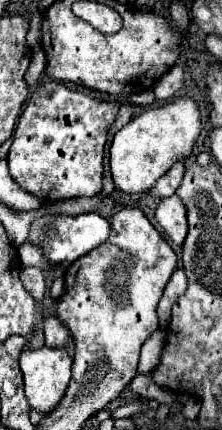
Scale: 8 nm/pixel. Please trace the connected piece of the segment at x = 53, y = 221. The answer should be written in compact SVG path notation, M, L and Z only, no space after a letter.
M89 212L89 214L81 214L81 216L41 218L31 226L29 238L33 238L33 240L39 238L43 242L45 250L49 252L49 260L53 260L53 264L59 264L59 262L75 262L77 258L85 256L93 248L101 246L109 238L109 232L111 232L109 222L101 214Z

